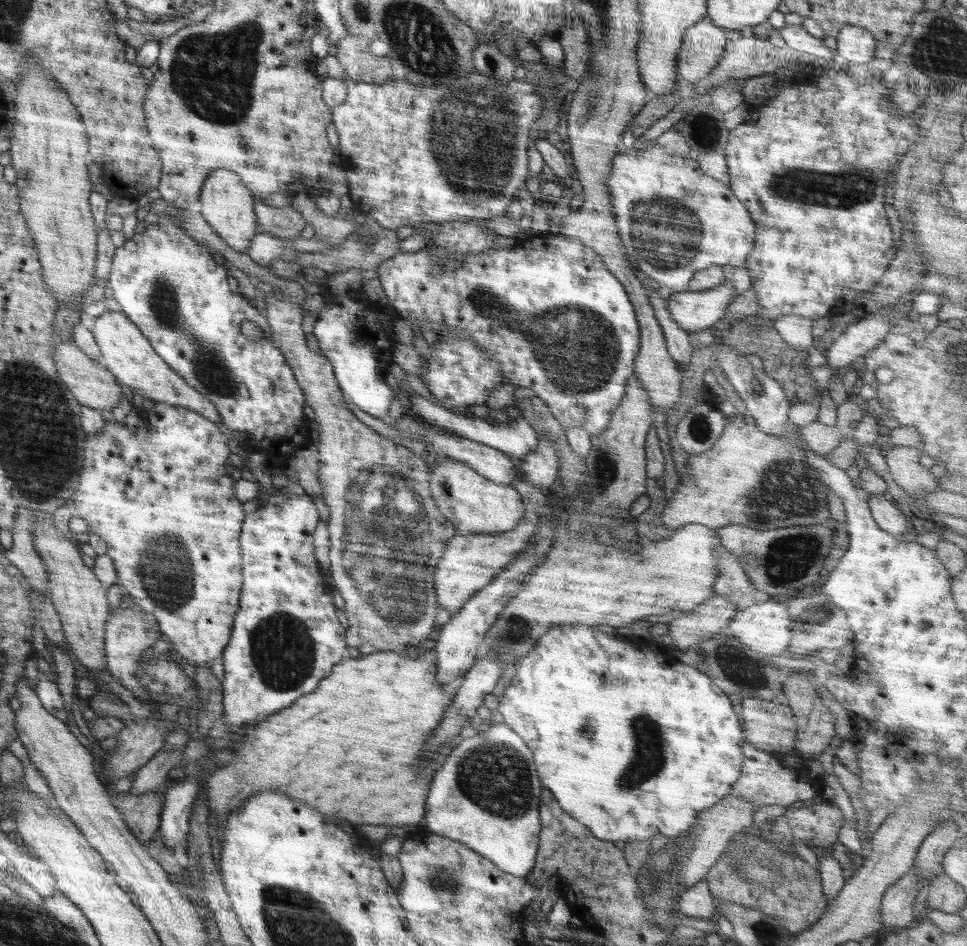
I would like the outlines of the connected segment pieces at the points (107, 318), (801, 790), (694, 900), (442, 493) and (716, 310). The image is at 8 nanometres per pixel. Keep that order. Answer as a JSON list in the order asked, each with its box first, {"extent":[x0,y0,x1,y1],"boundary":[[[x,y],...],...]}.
[{"extent":[89,311,222,422],"boundary":[[[105,311],[102,315],[90,320],[89,324],[96,344],[101,350],[105,367],[116,375],[121,384],[130,387],[132,393],[138,393],[153,402],[189,408],[199,412],[209,421],[222,422],[214,404],[208,398],[195,392],[160,358],[151,341],[143,335],[139,325],[136,325],[122,311]]]},{"extent":[728,744,814,812],"boundary":[[[744,744],[744,764],[742,764],[742,774],[734,782],[728,795],[738,795],[746,797],[752,801],[754,812],[762,806],[777,804],[778,806],[789,807],[791,804],[800,805],[804,800],[814,796],[814,788],[806,774],[802,774],[802,780],[796,772],[796,768],[788,768],[776,758],[775,753],[757,749],[750,744]]]},{"extent":[677,879,717,919],"boundary":[[[705,879],[696,882],[680,894],[677,909],[687,917],[695,919],[711,919],[717,916],[717,900],[710,892]]]},{"extent":[428,460,525,534],"boundary":[[[446,460],[431,470],[428,476],[430,495],[438,510],[454,526],[455,534],[497,534],[512,530],[525,518],[525,509],[520,493],[508,484],[496,484],[482,476],[467,464]]]},{"extent":[666,278,736,334],"boundary":[[[728,278],[724,280],[724,284],[720,284],[716,288],[710,288],[710,290],[702,290],[702,292],[690,290],[675,292],[666,301],[666,308],[668,308],[668,312],[670,312],[670,316],[672,316],[674,322],[688,334],[705,329],[710,331],[713,324],[726,314],[726,309],[732,302],[732,295],[736,296],[736,291],[730,282],[730,278]]]}]

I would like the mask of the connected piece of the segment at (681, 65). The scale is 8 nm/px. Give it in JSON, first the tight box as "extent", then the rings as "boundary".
{"extent":[676,15,727,83],"boundary":[[[706,15],[698,23],[686,30],[682,46],[680,46],[678,56],[676,56],[676,72],[691,83],[706,78],[718,66],[718,62],[720,62],[720,58],[724,54],[724,46],[726,46],[727,40],[725,29],[716,26]]]}

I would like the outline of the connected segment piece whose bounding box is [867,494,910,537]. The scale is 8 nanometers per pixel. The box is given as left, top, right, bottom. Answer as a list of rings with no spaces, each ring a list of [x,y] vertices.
[[[881,494],[870,496],[867,503],[872,518],[882,530],[899,537],[905,536],[906,527],[910,524],[902,511],[896,507],[896,503],[886,500]]]

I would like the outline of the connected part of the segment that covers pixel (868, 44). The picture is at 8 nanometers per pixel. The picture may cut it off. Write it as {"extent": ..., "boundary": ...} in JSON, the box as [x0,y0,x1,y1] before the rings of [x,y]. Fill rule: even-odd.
{"extent":[837,25,876,64],"boundary":[[[846,25],[837,36],[837,59],[841,64],[868,63],[876,51],[876,37],[858,25]]]}

